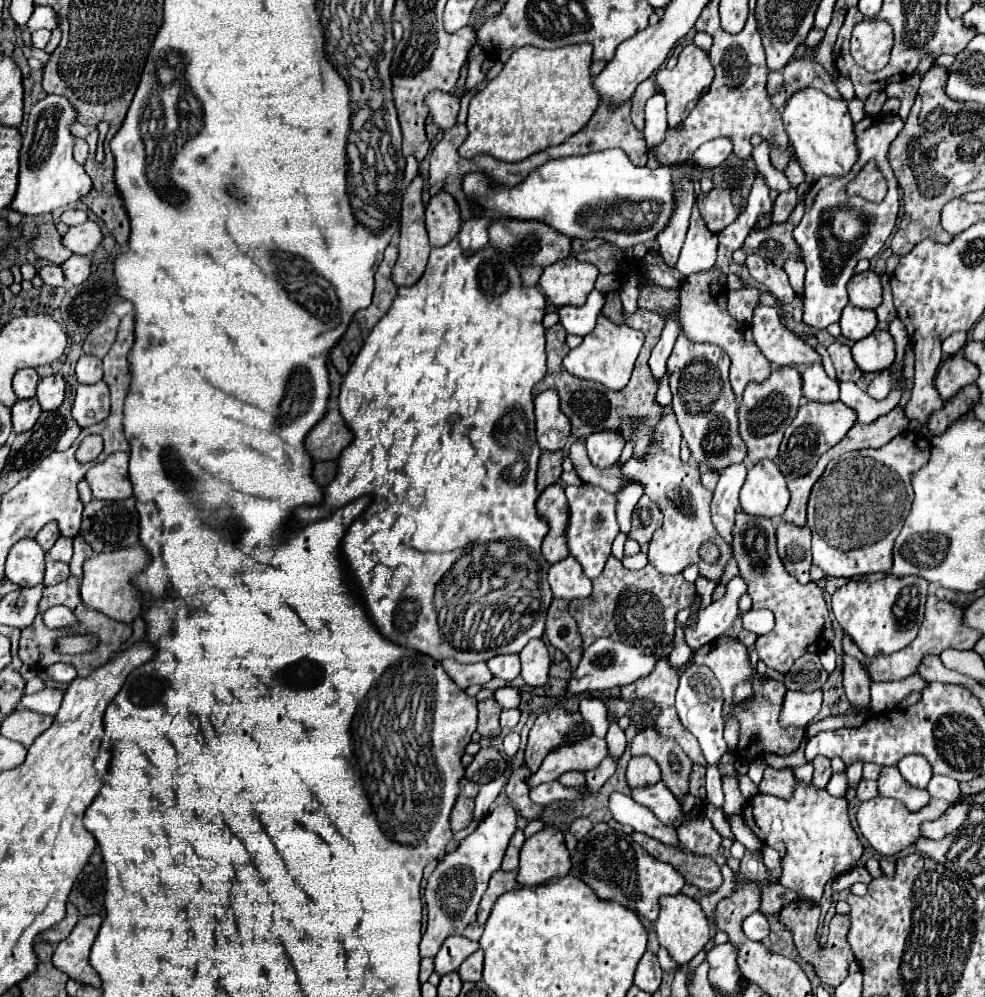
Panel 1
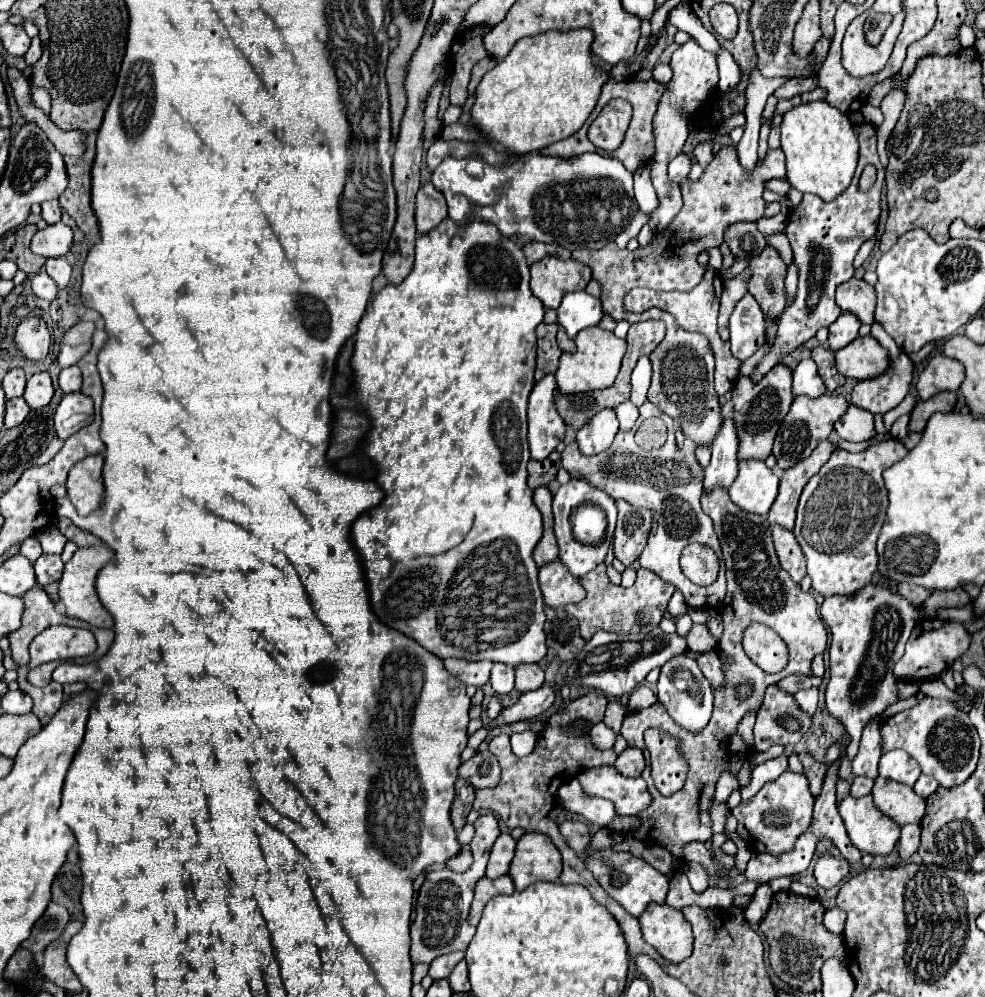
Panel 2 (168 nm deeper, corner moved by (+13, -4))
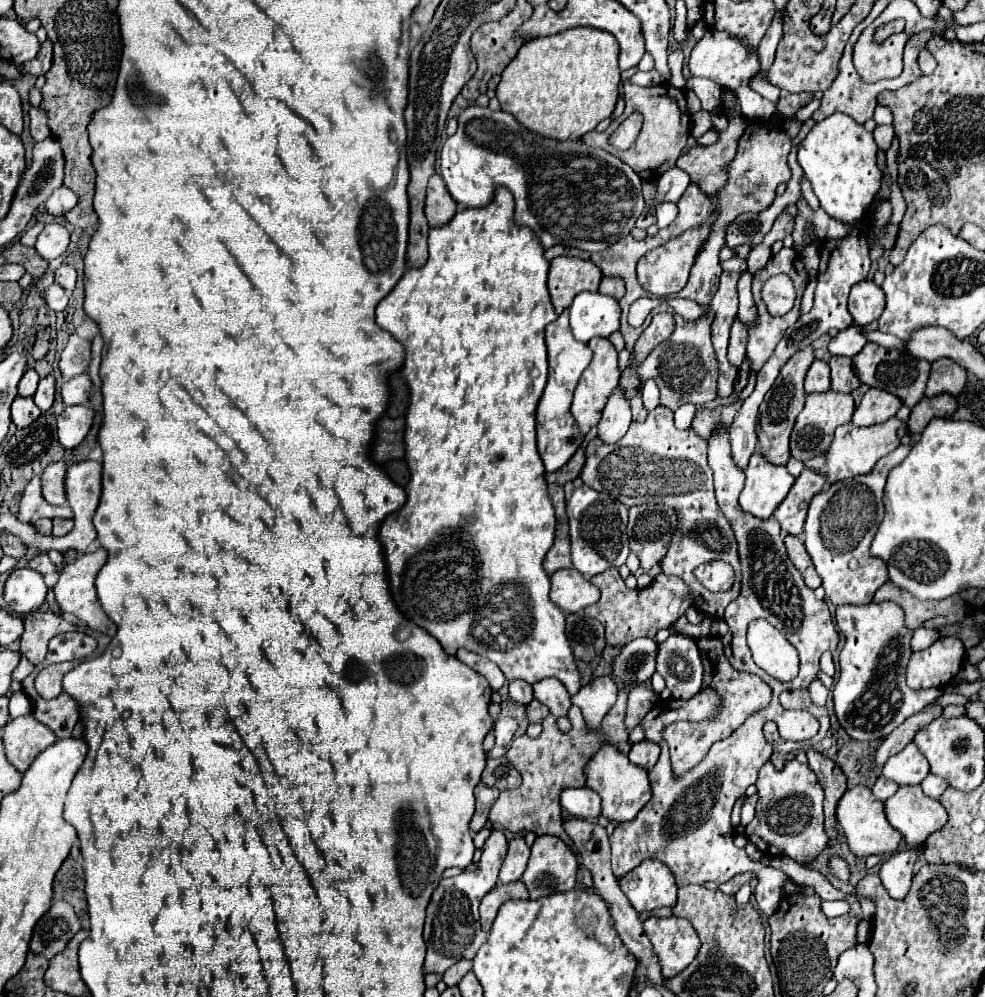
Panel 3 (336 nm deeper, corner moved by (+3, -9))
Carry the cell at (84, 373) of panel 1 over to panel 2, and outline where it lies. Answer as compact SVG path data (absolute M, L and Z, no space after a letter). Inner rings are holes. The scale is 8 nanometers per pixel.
M77 366L63 368L61 374L59 374L59 386L61 386L63 394L81 390L81 370Z

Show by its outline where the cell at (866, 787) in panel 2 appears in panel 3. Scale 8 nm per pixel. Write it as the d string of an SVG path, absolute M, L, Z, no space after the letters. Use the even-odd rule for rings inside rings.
M883 775L877 779L877 783L873 785L873 795L879 799L879 801L885 801L885 799L889 799L891 795L895 795L895 791L899 789L899 785L895 783L895 781L889 781L889 779L885 779Z

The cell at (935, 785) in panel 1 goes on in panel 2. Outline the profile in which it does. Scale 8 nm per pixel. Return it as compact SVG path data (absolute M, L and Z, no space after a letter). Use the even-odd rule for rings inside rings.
M921 774L919 780L917 780L915 786L913 786L913 790L915 790L921 798L929 798L933 792L937 792L937 788L939 788L937 780L935 780L933 776L925 776L925 774Z

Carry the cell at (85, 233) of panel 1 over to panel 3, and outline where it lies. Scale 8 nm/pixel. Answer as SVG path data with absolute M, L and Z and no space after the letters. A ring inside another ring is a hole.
M57 223L45 225L45 229L39 233L39 237L35 241L37 253L47 261L63 255L67 245L69 245L69 231L67 231L67 227L57 225Z

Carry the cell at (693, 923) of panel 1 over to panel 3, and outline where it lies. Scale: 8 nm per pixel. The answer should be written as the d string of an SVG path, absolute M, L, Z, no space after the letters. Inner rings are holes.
M649 917L643 927L659 959L663 979L675 977L695 959L701 941L687 919Z

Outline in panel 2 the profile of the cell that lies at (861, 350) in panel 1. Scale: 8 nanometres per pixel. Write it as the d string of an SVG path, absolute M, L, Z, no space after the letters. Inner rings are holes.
M855 338L845 348L837 350L837 372L845 378L865 380L879 376L889 366L887 350L873 338Z

